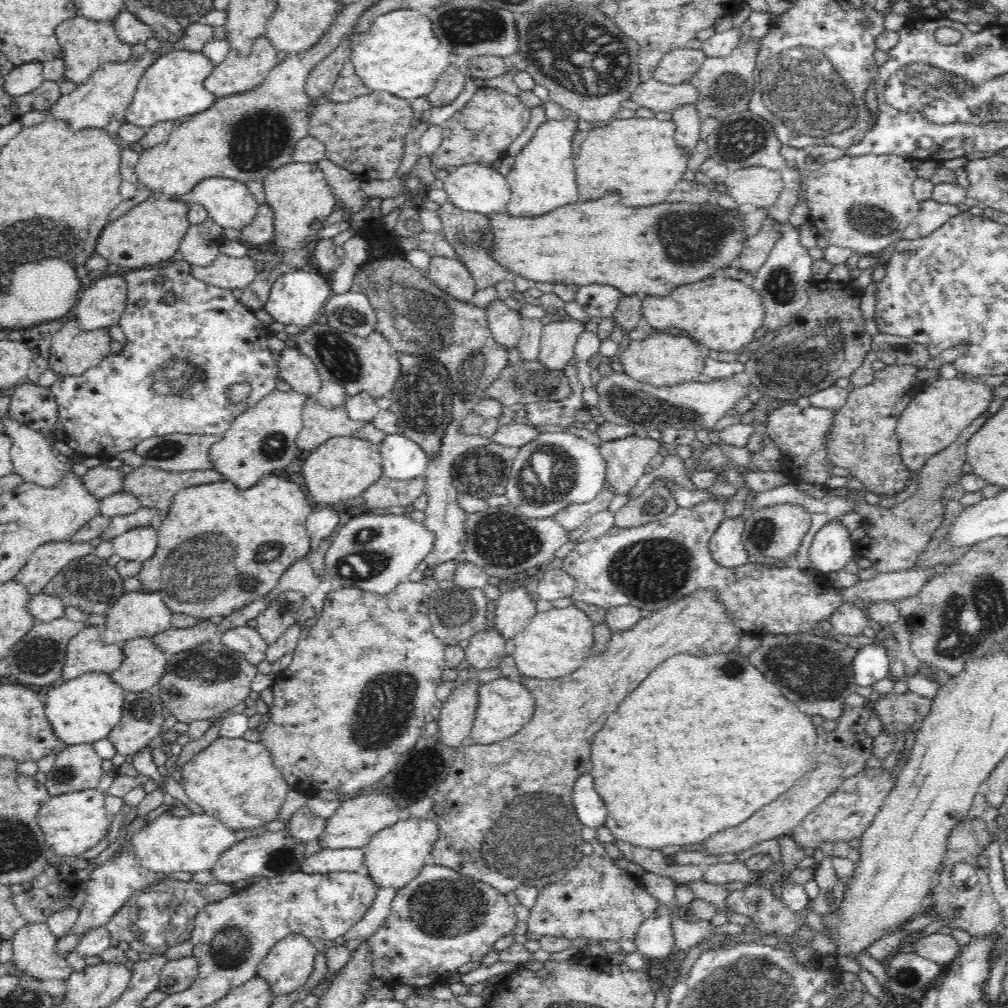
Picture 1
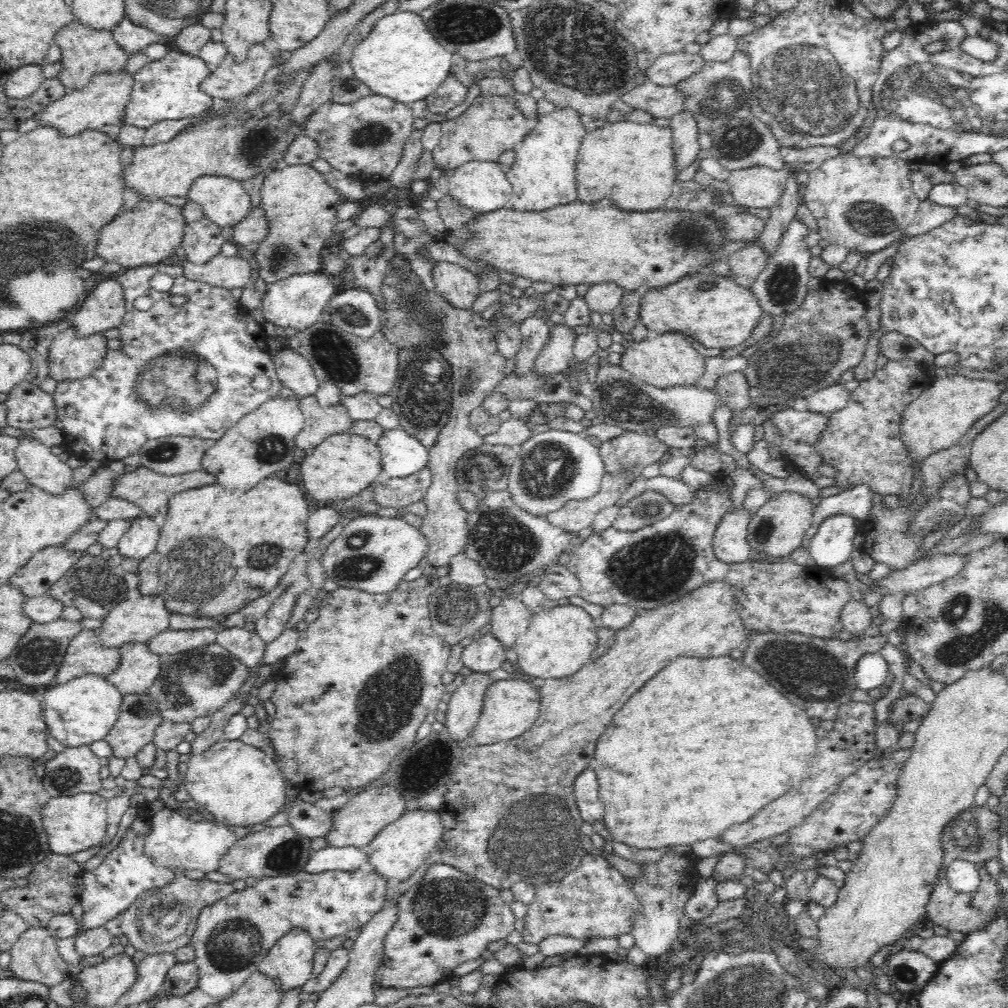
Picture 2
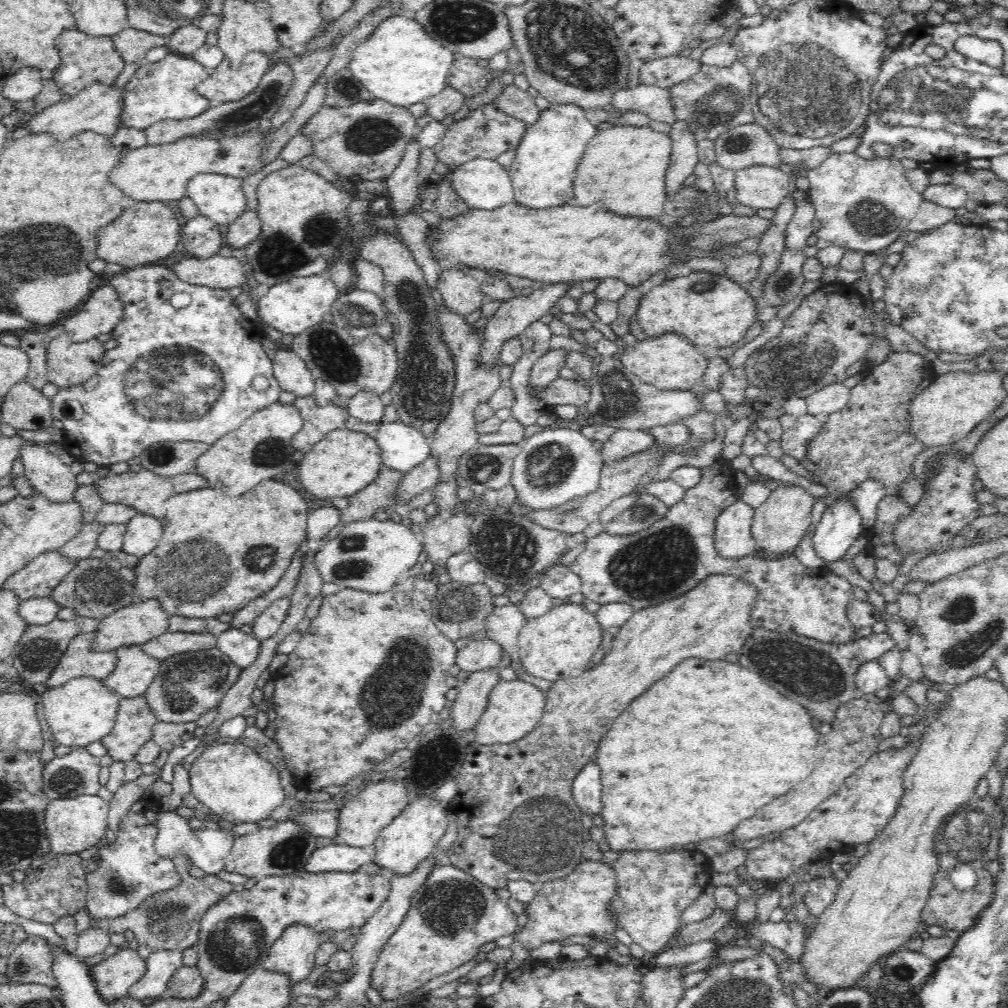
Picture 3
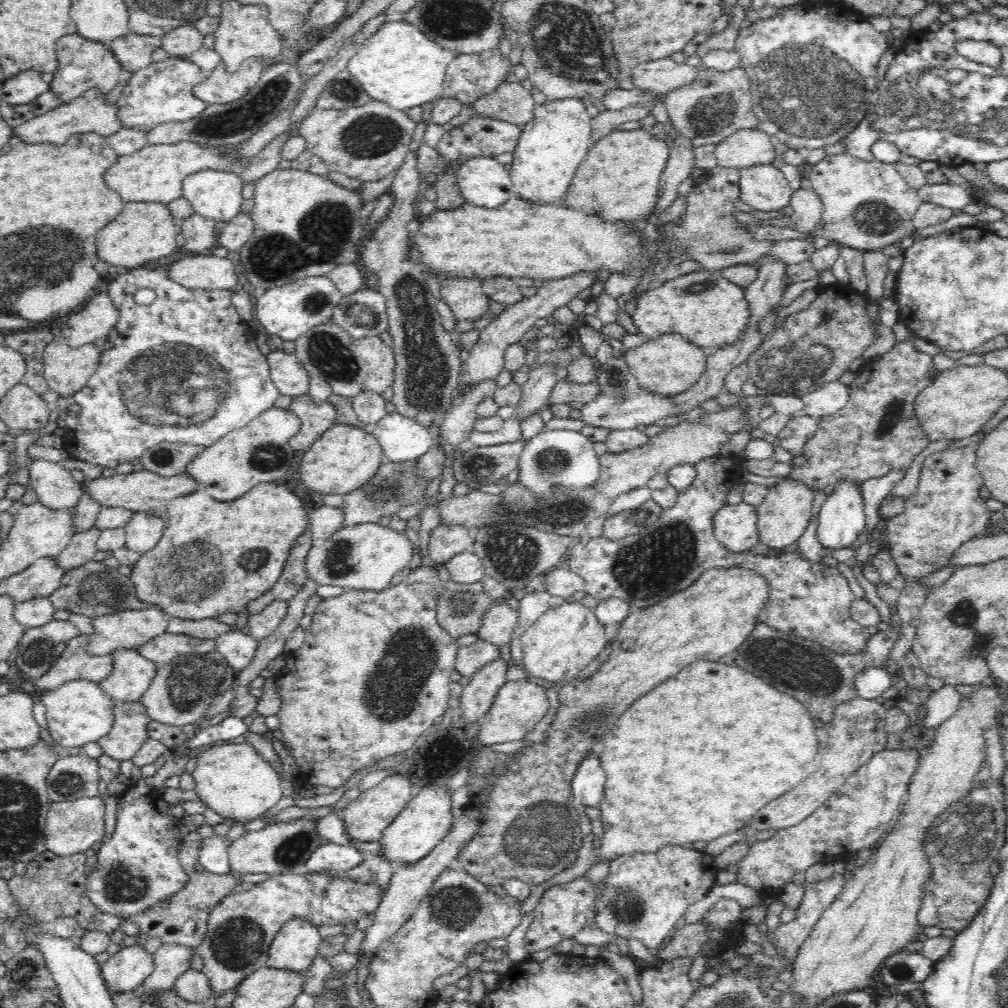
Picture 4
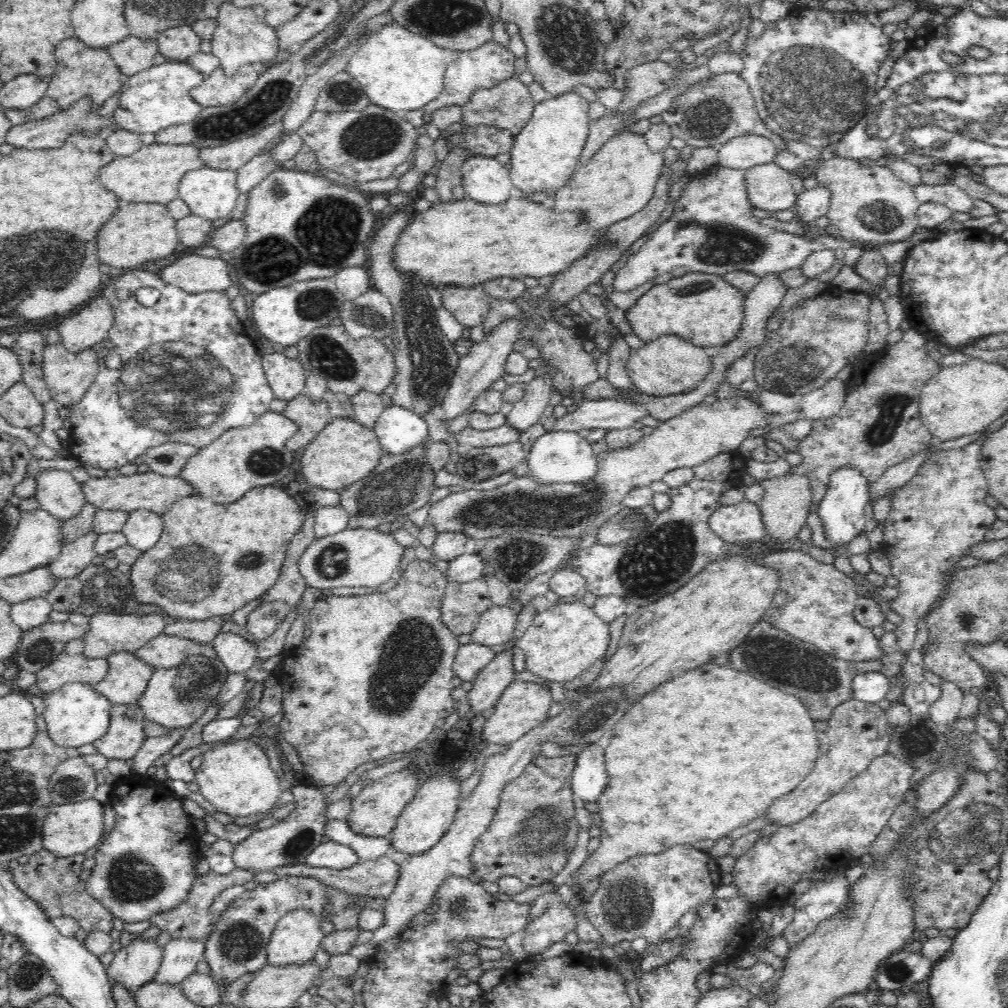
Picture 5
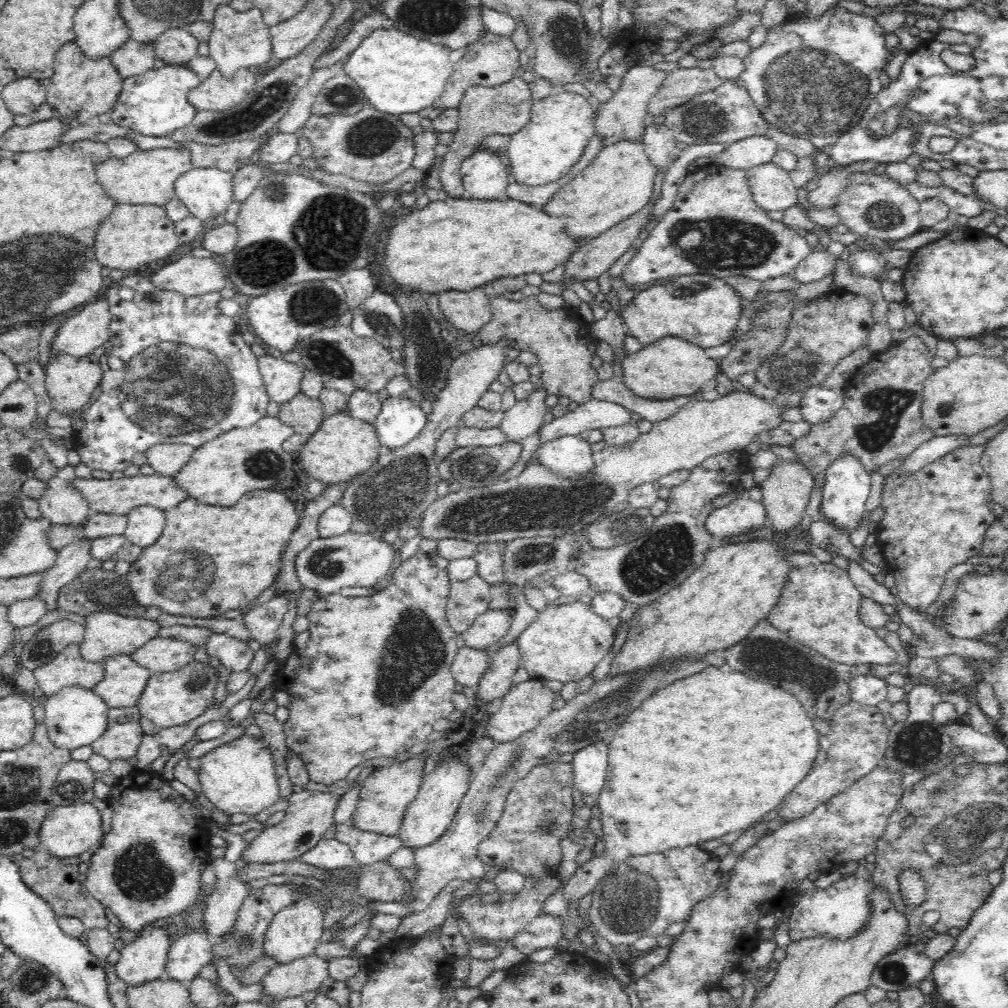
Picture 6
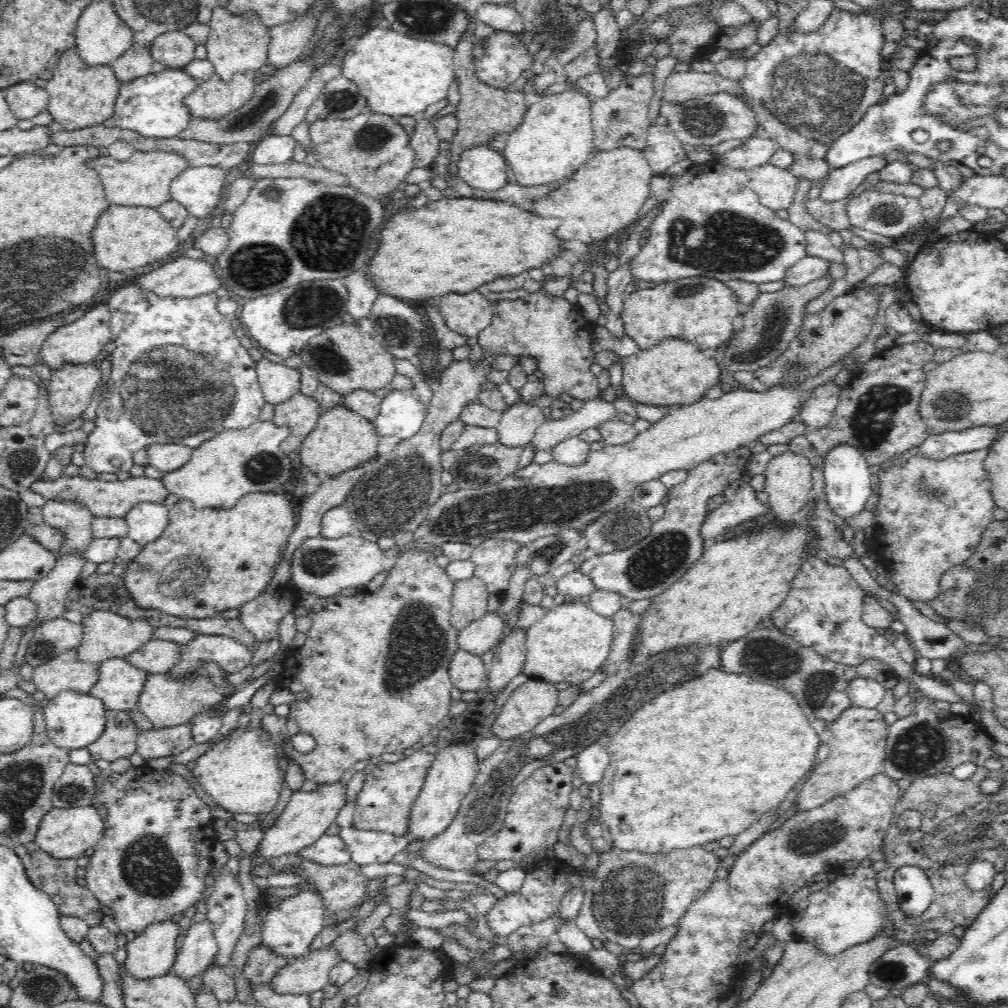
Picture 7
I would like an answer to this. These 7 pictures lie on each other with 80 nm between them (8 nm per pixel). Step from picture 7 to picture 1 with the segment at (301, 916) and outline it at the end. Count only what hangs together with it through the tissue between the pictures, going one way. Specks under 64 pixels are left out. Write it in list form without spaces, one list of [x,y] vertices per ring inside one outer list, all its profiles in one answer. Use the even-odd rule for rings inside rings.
[[[290,934],[277,942],[257,966],[257,976],[263,978],[270,987],[272,994],[290,994],[300,990],[301,986],[313,973],[317,951],[303,934]]]

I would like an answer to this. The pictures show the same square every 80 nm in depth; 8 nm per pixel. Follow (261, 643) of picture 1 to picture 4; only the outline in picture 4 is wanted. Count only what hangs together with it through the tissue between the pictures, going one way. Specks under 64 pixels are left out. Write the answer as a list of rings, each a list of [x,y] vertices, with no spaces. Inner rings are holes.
[[[241,630],[228,631],[216,638],[217,652],[220,652],[230,667],[237,673],[252,664],[259,646],[259,640]]]

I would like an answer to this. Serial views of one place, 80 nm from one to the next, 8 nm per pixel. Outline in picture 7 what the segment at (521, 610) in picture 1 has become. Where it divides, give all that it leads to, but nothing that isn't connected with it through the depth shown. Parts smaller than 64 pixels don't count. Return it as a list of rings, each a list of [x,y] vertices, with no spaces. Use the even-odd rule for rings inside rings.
[[[488,611],[459,631],[457,644],[460,650],[481,657],[497,646],[504,637],[504,630],[505,619],[496,611]]]

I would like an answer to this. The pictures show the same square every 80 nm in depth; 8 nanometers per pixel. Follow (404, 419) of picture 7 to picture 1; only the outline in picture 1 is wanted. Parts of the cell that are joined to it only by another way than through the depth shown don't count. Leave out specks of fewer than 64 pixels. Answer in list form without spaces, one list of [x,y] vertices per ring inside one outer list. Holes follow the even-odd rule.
[[[387,434],[380,446],[386,478],[409,481],[426,472],[429,460],[425,451],[402,434]]]

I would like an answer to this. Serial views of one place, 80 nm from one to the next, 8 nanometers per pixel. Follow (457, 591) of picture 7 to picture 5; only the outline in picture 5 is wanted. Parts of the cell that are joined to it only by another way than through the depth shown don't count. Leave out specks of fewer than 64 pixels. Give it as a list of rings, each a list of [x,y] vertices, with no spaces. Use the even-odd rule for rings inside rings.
[[[482,577],[472,582],[450,580],[442,597],[441,619],[456,637],[472,635],[480,616],[492,605],[488,585]]]

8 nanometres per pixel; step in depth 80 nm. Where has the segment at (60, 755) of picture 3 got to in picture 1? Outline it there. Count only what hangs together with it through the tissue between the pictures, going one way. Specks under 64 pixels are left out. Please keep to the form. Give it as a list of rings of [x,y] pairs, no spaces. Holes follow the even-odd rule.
[[[93,743],[70,745],[66,750],[59,751],[53,768],[46,774],[45,787],[52,797],[61,794],[78,792],[80,790],[96,790],[103,775],[103,758],[98,755]]]

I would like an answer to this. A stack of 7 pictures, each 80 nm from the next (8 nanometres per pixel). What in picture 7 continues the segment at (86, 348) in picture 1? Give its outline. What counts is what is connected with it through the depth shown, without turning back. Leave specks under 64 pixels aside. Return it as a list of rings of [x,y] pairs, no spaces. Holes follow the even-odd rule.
[[[64,363],[57,369],[52,369],[47,393],[49,394],[50,410],[55,424],[64,427],[68,423],[76,425],[80,422],[80,416],[86,410],[86,406],[90,404],[92,394],[96,392],[100,380],[102,380],[102,369],[95,363],[86,363],[85,365]]]

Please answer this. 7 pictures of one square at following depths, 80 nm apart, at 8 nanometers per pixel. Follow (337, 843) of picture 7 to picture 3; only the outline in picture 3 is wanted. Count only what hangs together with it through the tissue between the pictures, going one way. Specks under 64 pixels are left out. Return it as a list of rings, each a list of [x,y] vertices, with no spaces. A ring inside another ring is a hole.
[[[332,844],[317,848],[306,863],[305,870],[310,873],[339,873],[358,871],[360,866],[373,862],[362,847],[347,844]]]

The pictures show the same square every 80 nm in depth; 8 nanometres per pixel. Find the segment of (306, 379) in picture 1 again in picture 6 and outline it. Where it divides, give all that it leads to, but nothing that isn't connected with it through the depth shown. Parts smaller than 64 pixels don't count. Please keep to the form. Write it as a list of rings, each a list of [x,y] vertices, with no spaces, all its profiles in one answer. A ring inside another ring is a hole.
[[[266,354],[259,358],[259,367],[270,400],[281,405],[301,393],[305,368],[300,363]]]

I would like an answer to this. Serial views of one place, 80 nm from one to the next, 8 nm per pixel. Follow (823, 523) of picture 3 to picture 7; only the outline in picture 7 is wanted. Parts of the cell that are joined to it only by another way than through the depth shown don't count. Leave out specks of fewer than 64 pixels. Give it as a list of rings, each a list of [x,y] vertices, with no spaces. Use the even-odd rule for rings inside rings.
[[[841,445],[830,450],[824,460],[823,475],[825,478],[825,493],[830,510],[844,518],[858,516],[866,506],[866,501],[872,494],[872,474],[869,464],[858,450],[850,445]]]

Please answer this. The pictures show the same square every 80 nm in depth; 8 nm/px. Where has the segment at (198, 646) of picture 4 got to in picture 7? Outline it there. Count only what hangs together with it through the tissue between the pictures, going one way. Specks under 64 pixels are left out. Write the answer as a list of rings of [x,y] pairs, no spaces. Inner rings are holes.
[[[153,638],[127,657],[130,665],[149,675],[170,674],[181,662],[183,646],[176,642]]]

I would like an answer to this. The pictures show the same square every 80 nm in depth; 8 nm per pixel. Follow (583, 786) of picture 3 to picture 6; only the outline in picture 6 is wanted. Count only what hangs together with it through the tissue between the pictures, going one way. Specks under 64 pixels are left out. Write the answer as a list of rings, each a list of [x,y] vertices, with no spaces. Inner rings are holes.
[[[592,743],[573,754],[574,788],[583,795],[597,797],[605,786],[608,752],[602,752],[602,748],[606,748],[606,744]]]

